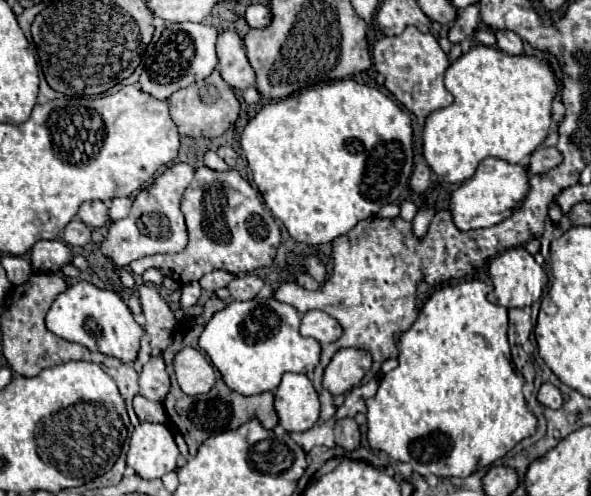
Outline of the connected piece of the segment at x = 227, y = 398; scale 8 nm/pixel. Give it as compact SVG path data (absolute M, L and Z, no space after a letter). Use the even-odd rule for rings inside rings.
M218 376L216 386L208 392L208 398L188 396L188 394L184 394L180 390L178 384L172 384L172 394L168 394L168 398L164 402L164 408L166 408L168 418L172 420L172 424L186 438L188 448L190 448L190 456L196 454L200 444L204 440L208 440L212 436L212 432L236 430L238 426L242 426L244 422L248 422L252 418L258 418L260 424L266 430L272 430L278 424L278 414L274 410L274 396L272 396L272 392L262 392L262 394L256 394L256 396L242 396L242 394L230 390L220 376Z

